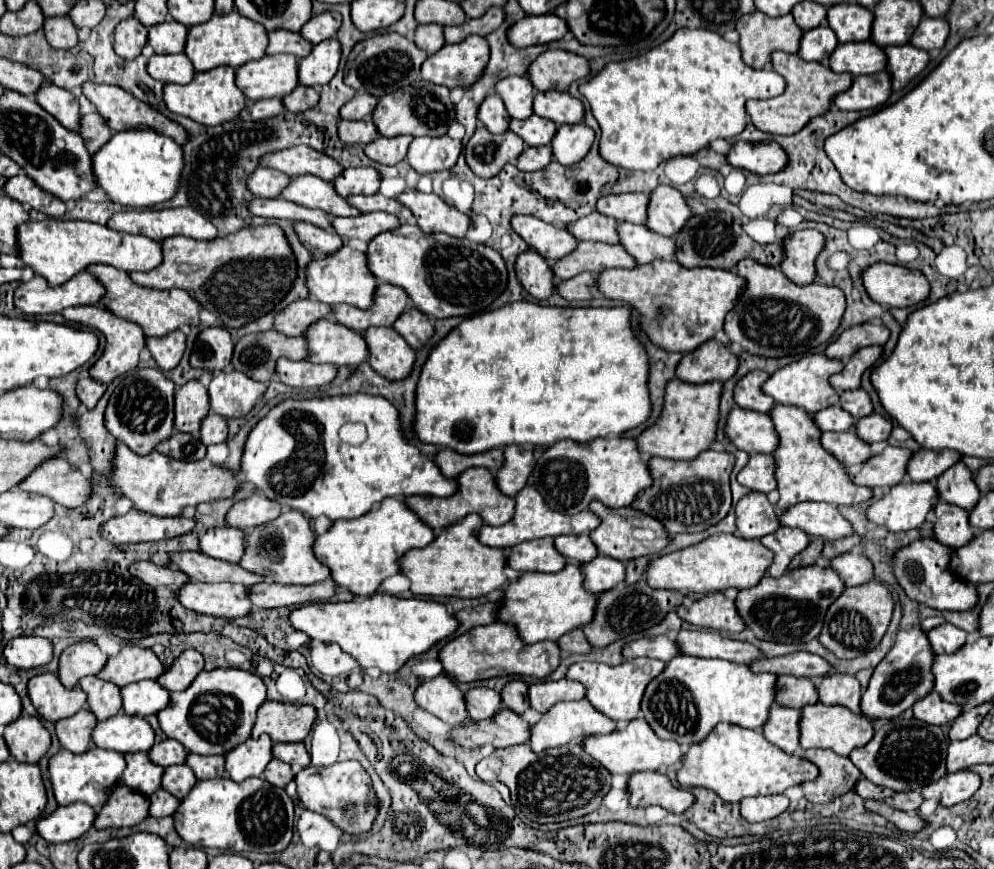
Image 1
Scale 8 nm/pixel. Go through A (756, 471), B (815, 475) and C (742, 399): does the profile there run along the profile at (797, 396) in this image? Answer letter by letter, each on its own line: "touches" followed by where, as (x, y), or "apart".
A: apart
B: touches (796, 406)
C: touches (766, 393)

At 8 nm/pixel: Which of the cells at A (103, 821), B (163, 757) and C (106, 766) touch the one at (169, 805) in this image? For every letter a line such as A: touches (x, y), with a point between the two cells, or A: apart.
A: touches (148, 805)
B: apart
C: apart

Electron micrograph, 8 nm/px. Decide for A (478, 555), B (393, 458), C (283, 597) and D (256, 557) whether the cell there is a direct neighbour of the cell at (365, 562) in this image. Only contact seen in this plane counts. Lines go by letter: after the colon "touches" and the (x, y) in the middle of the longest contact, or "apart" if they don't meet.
A: touches (413, 548)
B: touches (368, 511)
C: touches (334, 580)
D: touches (318, 559)

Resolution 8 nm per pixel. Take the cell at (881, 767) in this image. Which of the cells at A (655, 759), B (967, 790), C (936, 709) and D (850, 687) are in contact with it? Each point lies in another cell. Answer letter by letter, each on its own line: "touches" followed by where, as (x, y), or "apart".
A: apart
B: touches (932, 781)
C: touches (927, 722)
D: apart

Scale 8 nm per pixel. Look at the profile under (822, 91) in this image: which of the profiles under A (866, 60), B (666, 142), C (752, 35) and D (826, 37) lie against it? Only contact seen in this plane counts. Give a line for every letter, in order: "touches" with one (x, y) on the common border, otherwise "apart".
A: touches (839, 72)
B: touches (768, 97)
C: touches (781, 51)
D: touches (811, 60)

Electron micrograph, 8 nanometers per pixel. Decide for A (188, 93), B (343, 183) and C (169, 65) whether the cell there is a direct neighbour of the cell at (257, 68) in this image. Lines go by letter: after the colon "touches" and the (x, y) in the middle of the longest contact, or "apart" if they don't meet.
A: touches (238, 87)
B: apart
C: apart

